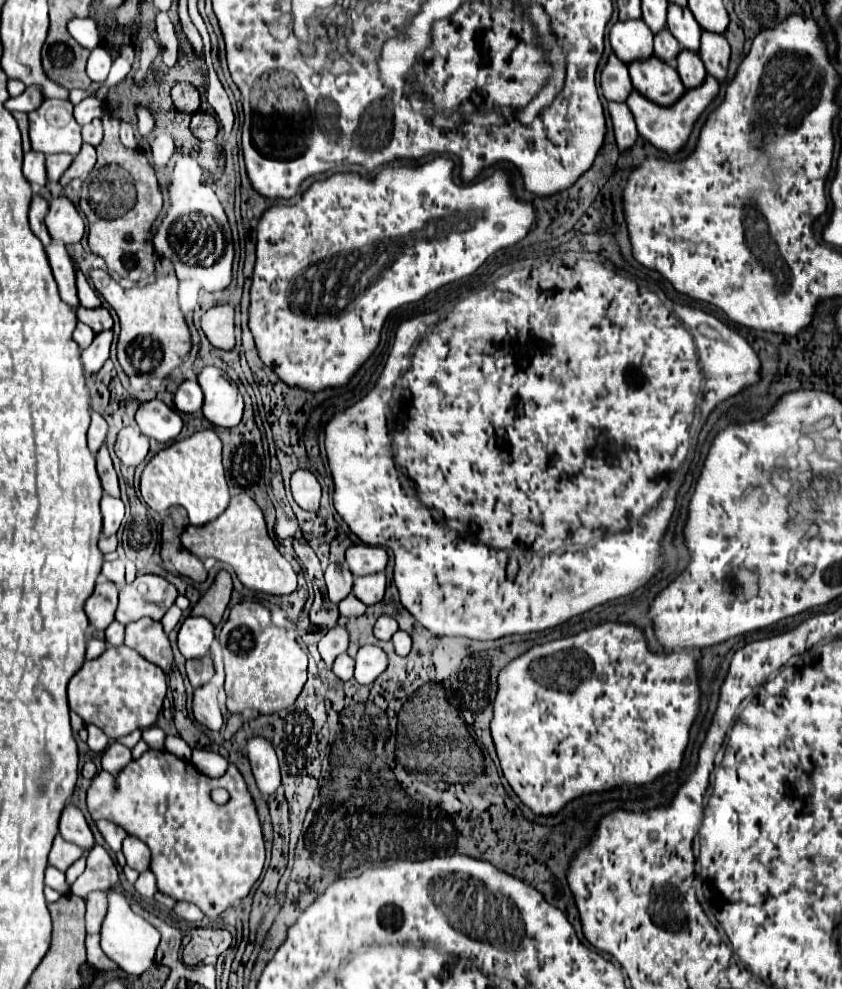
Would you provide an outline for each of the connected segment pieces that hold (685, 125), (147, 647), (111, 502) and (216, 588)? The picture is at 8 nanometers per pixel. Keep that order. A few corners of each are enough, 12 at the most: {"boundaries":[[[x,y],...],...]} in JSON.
{"boundaries":[[[713,76],[665,108],[629,94],[639,134],[673,154],[717,96]],[[131,622],[125,646],[169,672],[175,664],[161,622]],[[101,498],[103,536],[117,534],[125,512],[121,498]],[[217,574],[191,616],[217,626],[231,600],[231,574]]]}

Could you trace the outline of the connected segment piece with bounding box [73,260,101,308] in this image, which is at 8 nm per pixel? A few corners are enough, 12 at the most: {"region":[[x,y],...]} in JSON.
{"region":[[73,260],[77,272],[77,296],[81,306],[95,308],[101,300],[87,284],[79,264]]}

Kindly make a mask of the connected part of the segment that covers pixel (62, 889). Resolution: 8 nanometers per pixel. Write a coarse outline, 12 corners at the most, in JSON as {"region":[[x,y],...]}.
{"region":[[53,866],[45,870],[45,886],[67,894],[65,874]]}

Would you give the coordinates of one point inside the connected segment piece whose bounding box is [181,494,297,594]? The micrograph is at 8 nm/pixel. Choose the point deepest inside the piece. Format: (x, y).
(239, 537)

